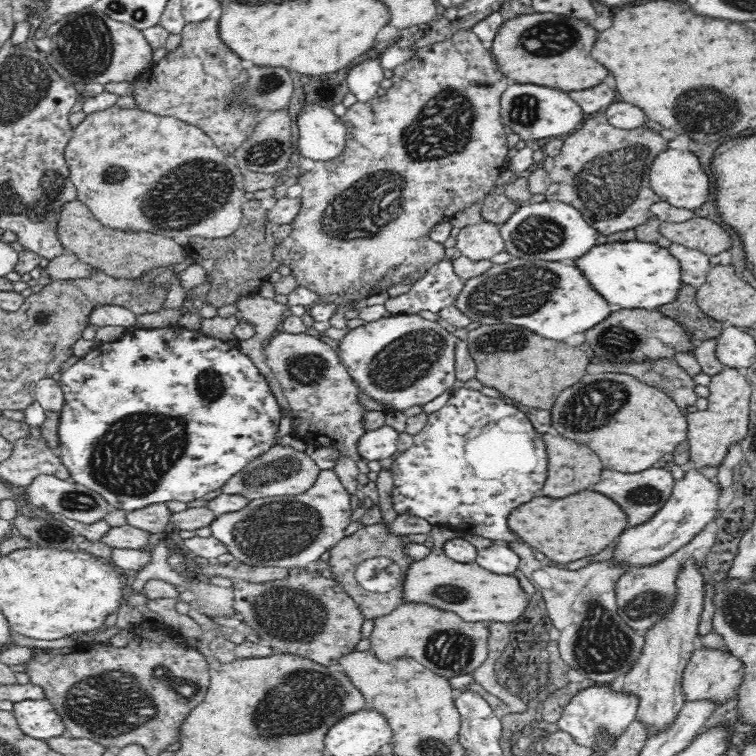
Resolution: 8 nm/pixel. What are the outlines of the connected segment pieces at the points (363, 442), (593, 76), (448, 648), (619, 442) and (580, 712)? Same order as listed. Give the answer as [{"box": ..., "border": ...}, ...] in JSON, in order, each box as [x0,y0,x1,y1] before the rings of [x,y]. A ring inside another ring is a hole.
[{"box":[356,425,398,461],"border":[[[388,425],[380,426],[376,430],[366,431],[356,444],[358,458],[370,461],[393,458],[396,455],[398,432]]]},{"box":[491,12,608,93],"border":[[[553,12],[511,14],[507,16],[505,23],[498,29],[491,51],[499,70],[512,82],[542,84],[548,88],[560,88],[560,90],[570,93],[598,86],[608,76],[608,70],[590,56],[594,42],[596,42],[596,30],[578,18],[570,18],[570,16],[554,14]]]},{"box":[369,602,488,680],"border":[[[403,602],[390,614],[373,621],[369,650],[384,663],[397,658],[414,658],[448,680],[452,676],[473,673],[486,660],[488,638],[486,622],[464,622],[454,612],[442,612],[428,604]],[[460,636],[466,636],[468,640],[460,640]]]},{"box":[550,371,687,474],"border":[[[604,371],[598,374],[584,374],[576,384],[565,388],[557,396],[554,408],[550,412],[552,424],[559,434],[580,444],[586,444],[600,456],[604,468],[612,468],[618,472],[634,474],[660,465],[660,458],[669,458],[674,448],[687,439],[686,417],[680,412],[680,407],[665,392],[624,373]]]},{"box":[554,684,639,749],"border":[[[599,684],[587,687],[578,691],[572,700],[562,709],[561,718],[557,721],[554,728],[566,731],[576,743],[592,749],[597,740],[600,728],[605,728],[610,737],[620,737],[627,730],[627,724],[637,718],[639,696],[633,692],[623,690],[612,690],[608,684]]]}]

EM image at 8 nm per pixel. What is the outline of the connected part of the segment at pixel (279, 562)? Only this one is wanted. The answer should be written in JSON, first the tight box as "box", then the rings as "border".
{"box":[211,470,351,570],"border":[[[321,470],[312,488],[294,496],[266,496],[250,500],[242,510],[217,516],[211,523],[211,536],[226,546],[226,552],[240,562],[255,567],[282,567],[288,570],[313,567],[315,562],[340,540],[350,524],[351,494],[344,488],[335,471]]]}

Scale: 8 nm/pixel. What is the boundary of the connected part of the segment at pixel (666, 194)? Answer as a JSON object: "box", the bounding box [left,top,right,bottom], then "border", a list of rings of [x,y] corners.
{"box":[648,150,710,211],"border":[[[680,150],[661,152],[652,163],[648,182],[650,189],[662,201],[666,201],[674,207],[693,211],[695,208],[700,208],[708,200],[710,178],[704,173],[698,158],[692,152],[680,152]]]}

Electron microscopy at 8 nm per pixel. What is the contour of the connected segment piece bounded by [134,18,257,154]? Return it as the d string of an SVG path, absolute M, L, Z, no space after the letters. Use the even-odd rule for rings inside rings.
M206 18L206 20L198 21L198 22L192 22L192 23L186 23L186 26L182 29L182 32L180 34L181 42L177 46L177 49L174 49L173 51L170 51L165 58L162 58L160 62L158 62L157 66L154 66L154 68L151 68L149 70L146 70L145 73L136 80L135 83L135 93L134 98L136 98L136 107L140 110L151 112L154 114L157 114L158 116L171 116L174 118L177 118L178 120L187 122L188 124L192 124L194 126L197 126L198 128L201 128L210 138L213 139L215 142L215 145L218 148L221 148L224 153L232 153L232 150L238 148L246 138L248 138L248 135L252 134L254 132L254 128L256 128L257 123L254 122L254 116L256 116L256 109L252 107L246 107L245 109L242 109L242 105L239 107L234 107L233 109L226 109L226 104L228 104L228 98L234 94L234 88L238 88L238 86L242 86L246 80L248 80L248 75L246 75L246 65L234 52L232 52L232 49L226 47L226 43L220 39L220 36L218 36L218 19L217 18Z

